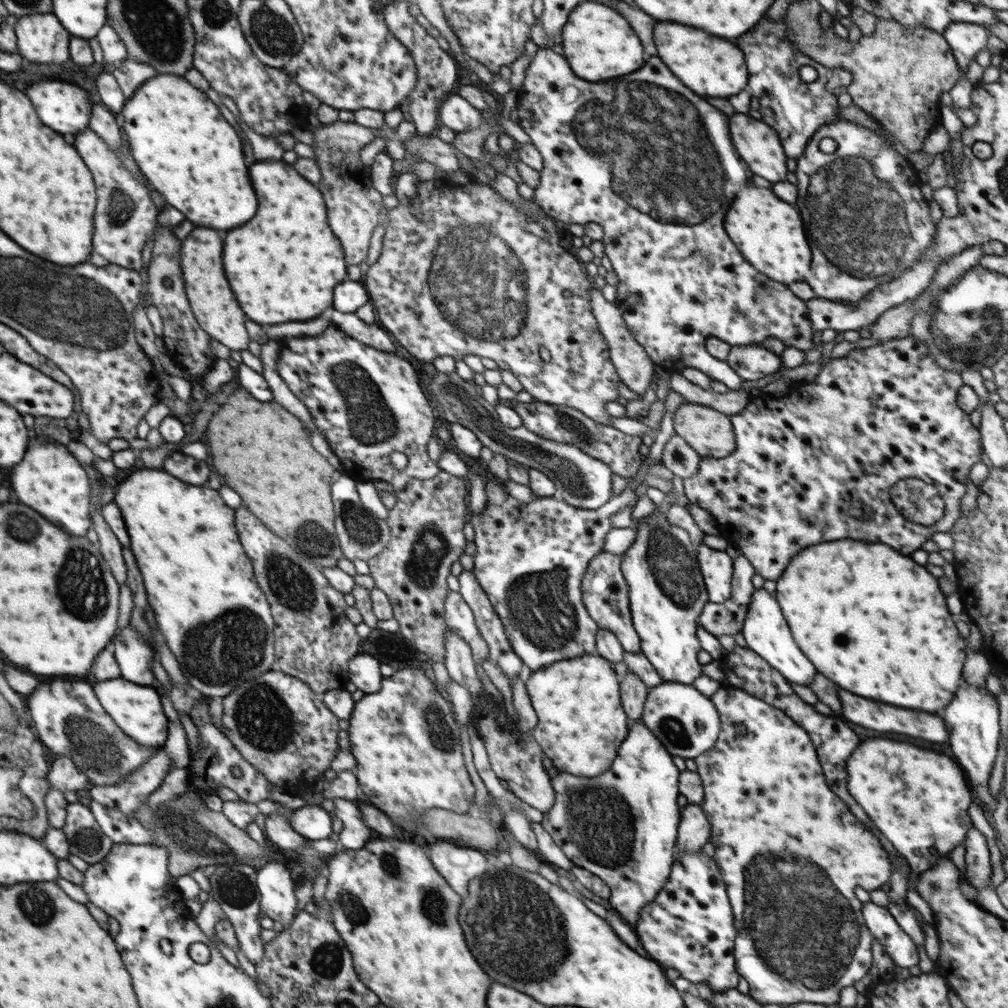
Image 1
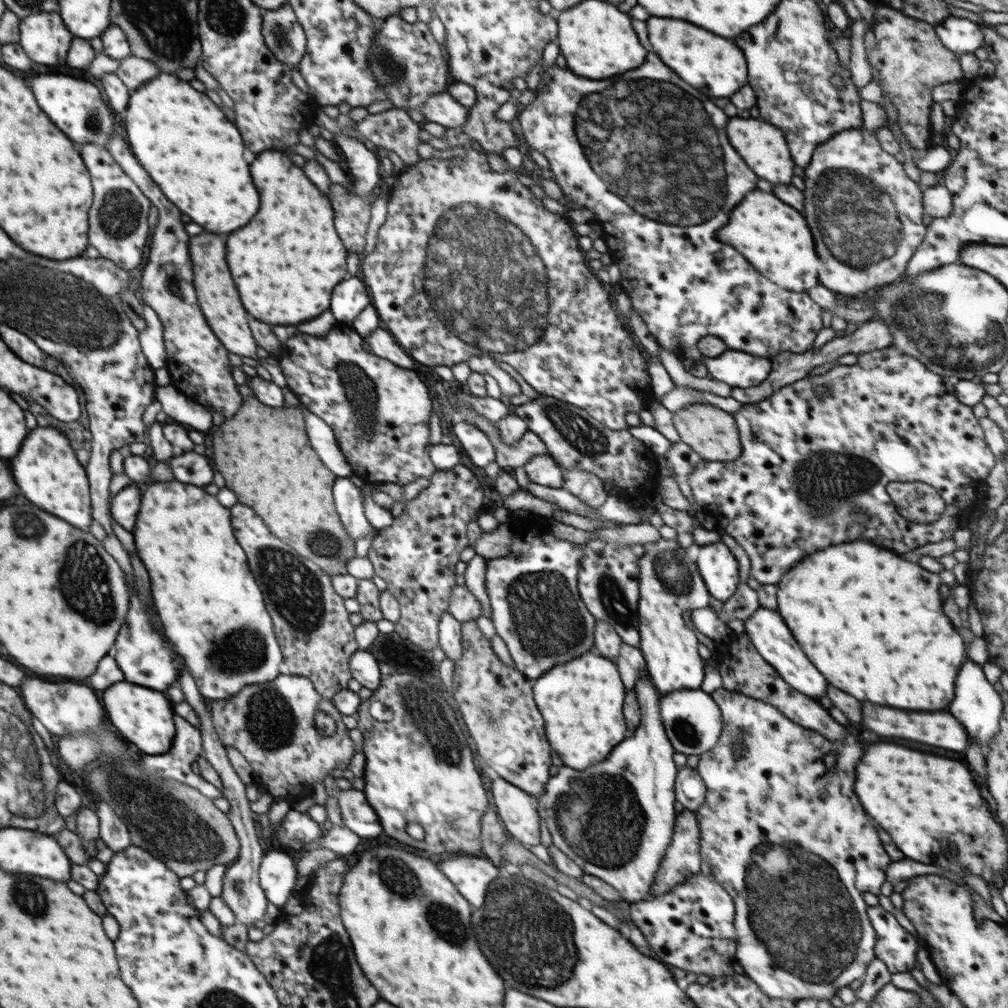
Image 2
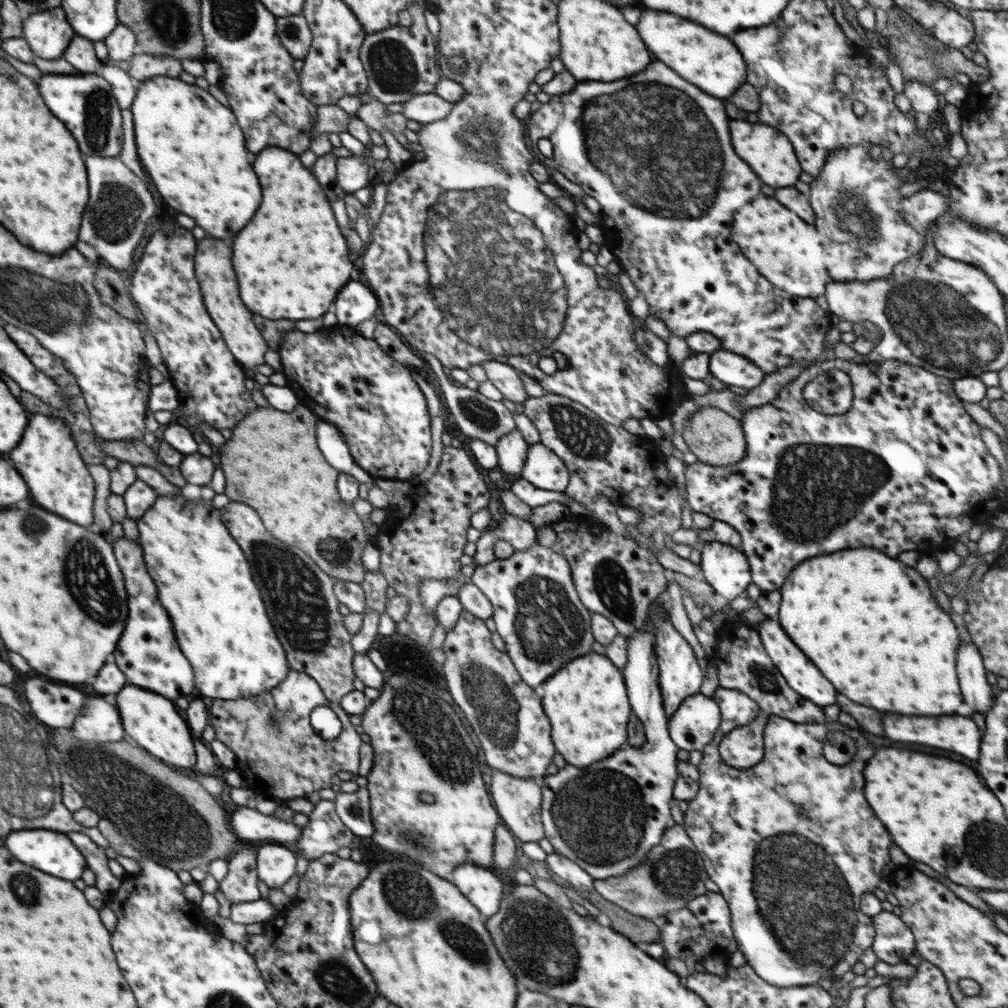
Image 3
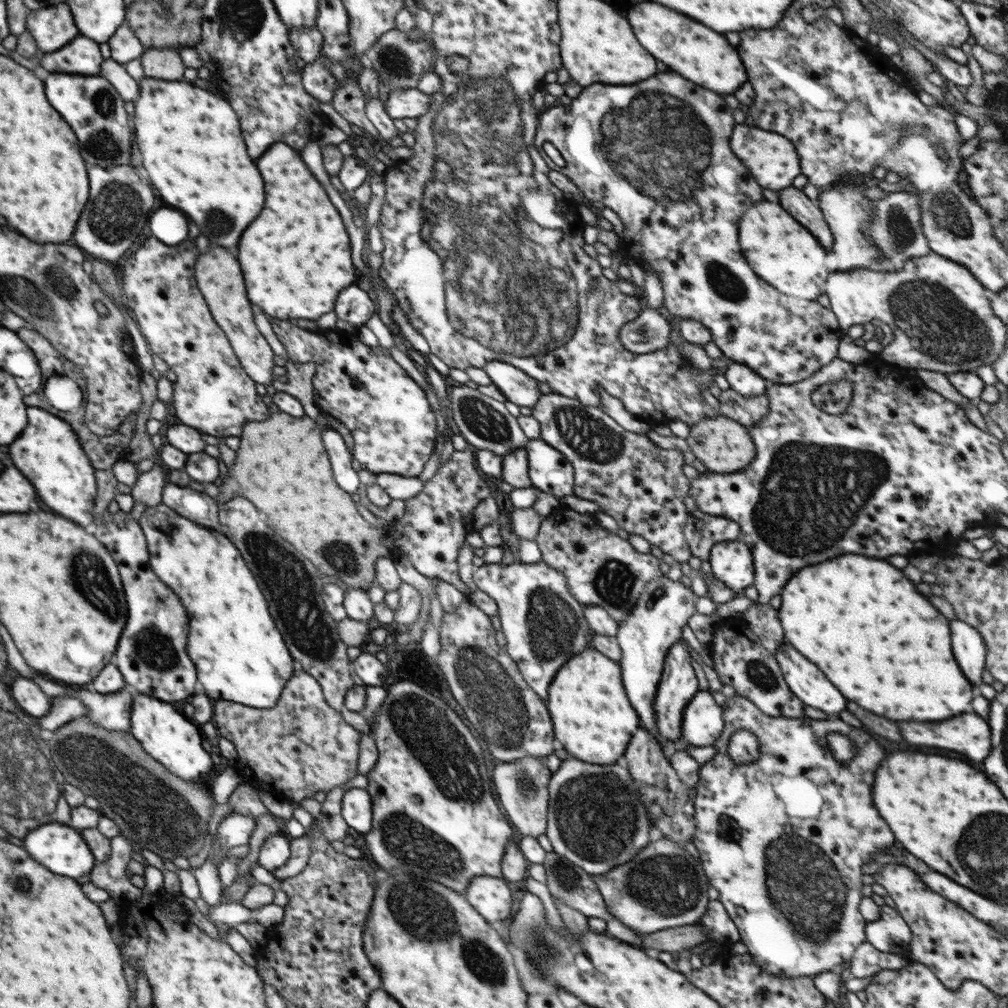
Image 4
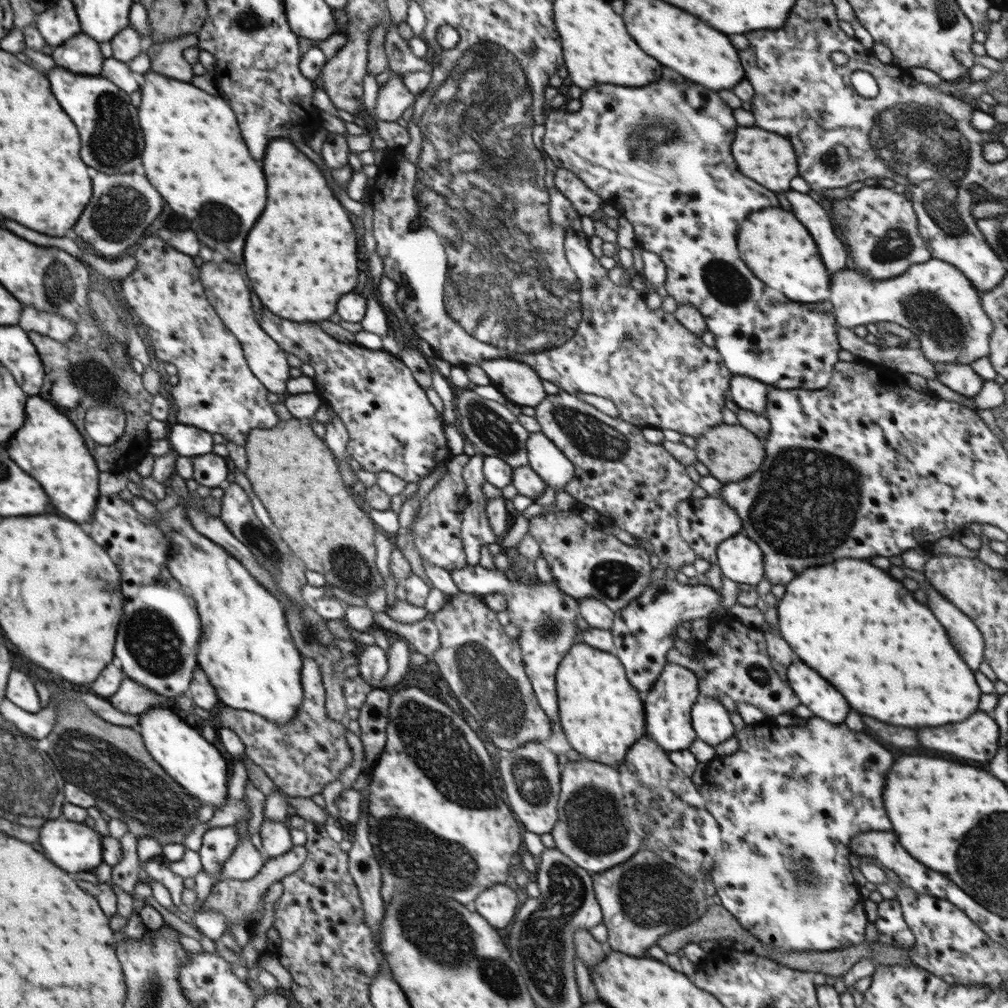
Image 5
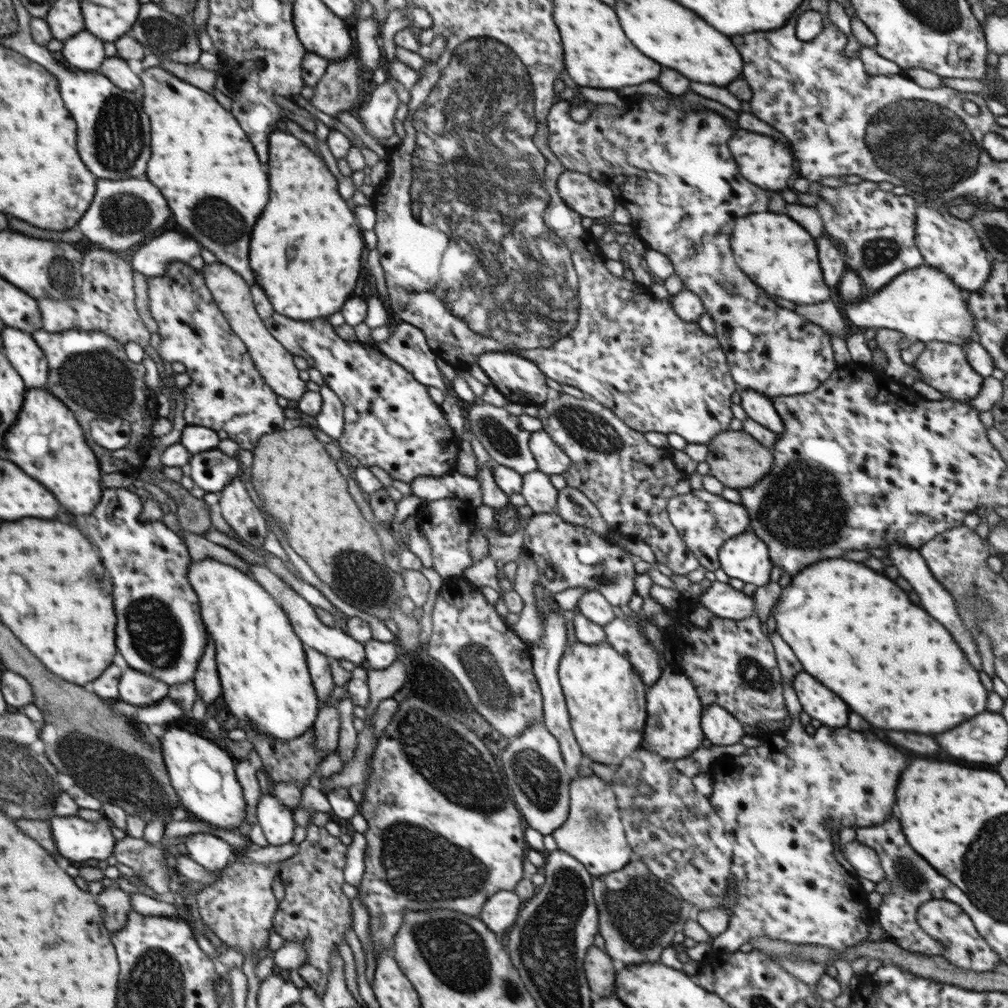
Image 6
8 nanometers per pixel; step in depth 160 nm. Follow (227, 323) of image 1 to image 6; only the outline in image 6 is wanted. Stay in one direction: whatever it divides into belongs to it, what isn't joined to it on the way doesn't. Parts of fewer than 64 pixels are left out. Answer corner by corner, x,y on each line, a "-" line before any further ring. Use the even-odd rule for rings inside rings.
208,264
201,270
205,278
206,286
209,288
214,302
230,323
232,330
243,343
247,351
251,354
255,367
266,379
266,382
272,387
277,396
283,396
287,400
300,400
302,395
308,390
306,381
299,376
299,370
294,365
293,354
288,352
278,340
270,334
266,325
262,322
259,314
254,310
254,302
250,296
250,288
244,282
242,276
238,276
234,270
226,268
224,264

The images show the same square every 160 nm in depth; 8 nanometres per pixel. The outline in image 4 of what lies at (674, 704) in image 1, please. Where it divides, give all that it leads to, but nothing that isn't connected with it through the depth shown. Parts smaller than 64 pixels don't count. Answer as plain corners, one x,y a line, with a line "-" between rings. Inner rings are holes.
700,689
685,708
680,740
692,747
712,746
724,725
723,708
714,701
710,690

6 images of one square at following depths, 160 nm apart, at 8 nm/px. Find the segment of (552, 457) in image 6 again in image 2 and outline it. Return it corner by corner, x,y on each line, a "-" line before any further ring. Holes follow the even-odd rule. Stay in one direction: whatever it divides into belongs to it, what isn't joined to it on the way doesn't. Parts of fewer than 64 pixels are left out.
548,453
534,455
522,468
531,482
548,488
563,488
564,471

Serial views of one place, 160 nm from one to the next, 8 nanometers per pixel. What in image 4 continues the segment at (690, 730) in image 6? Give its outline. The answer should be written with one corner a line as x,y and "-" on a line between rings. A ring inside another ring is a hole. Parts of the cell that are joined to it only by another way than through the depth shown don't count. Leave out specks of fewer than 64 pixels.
682,639
672,645
667,652
662,678
658,683
658,690
653,702
654,712
657,720
657,731
668,741
678,741
680,739
683,725
683,714
692,697
700,690
698,679
692,665
690,665
690,653
682,644

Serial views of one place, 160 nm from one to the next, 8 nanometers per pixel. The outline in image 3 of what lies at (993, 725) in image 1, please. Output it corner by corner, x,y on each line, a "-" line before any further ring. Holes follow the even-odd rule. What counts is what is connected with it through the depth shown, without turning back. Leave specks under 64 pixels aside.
962,642
958,648
958,678
960,688
964,694
964,702
972,706
975,711
986,714
993,705
992,687
986,681
987,670
985,669
982,655
978,647
970,642

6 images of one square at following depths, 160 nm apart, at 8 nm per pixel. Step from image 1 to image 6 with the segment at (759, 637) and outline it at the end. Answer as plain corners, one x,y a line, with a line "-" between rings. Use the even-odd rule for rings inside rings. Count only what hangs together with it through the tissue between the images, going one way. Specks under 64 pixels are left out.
802,670
796,675
793,689
796,691
802,710
811,718
816,718
822,725
830,728
846,727
850,708
806,671

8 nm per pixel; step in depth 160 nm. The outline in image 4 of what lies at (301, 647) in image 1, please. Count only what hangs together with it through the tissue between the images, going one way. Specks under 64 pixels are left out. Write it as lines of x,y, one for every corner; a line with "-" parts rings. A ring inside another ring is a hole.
242,496
220,502
218,522
220,527
216,531
236,545
248,568
252,570
296,665
320,683
325,701
335,711
342,712
345,709
345,693
355,684
350,673
352,661
346,653
348,646
342,642
337,631
337,621
330,616
324,605
322,588
328,584
322,579
324,574
314,564
310,564
308,558
302,554
298,556
294,548
276,532
270,532
254,504

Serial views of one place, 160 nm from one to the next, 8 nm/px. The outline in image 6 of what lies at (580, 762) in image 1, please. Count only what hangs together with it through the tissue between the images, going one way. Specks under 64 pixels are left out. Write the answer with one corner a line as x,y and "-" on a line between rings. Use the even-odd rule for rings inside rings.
608,641
595,645
567,642
559,662
558,676
566,696
570,724
585,758
620,766
626,756
638,750
644,738
646,686
642,677

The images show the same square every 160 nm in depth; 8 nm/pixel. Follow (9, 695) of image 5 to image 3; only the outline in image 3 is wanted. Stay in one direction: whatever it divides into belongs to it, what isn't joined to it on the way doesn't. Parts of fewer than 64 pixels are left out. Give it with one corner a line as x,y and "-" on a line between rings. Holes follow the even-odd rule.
38,678
19,682
34,716
48,724
52,731
57,728
72,728
78,714
84,710
86,696
74,688
56,686

